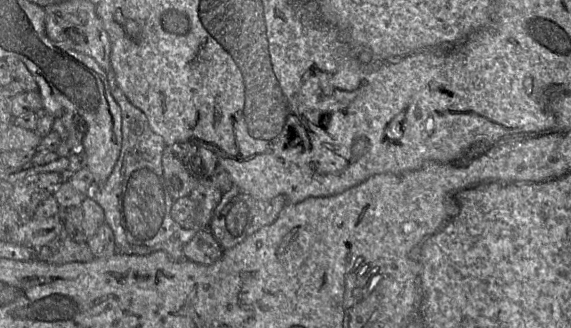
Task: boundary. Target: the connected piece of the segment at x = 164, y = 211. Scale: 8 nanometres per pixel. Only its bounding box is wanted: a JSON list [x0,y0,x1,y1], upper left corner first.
[90,69,208,261]

